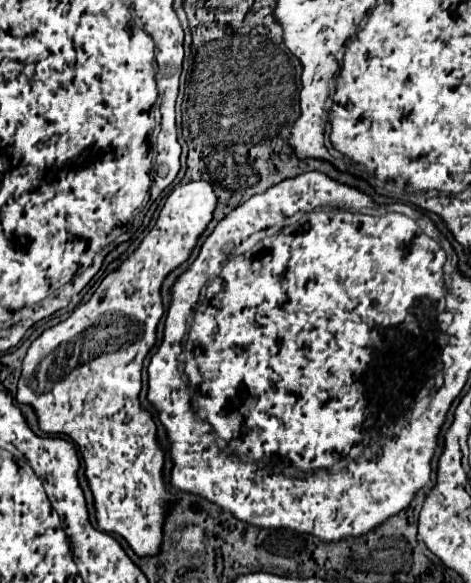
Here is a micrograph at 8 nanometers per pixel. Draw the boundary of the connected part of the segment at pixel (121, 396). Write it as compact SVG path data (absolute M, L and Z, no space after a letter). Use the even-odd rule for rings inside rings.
M208 181L176 185L160 211L156 227L148 233L142 245L116 271L104 277L90 301L76 307L66 321L46 329L28 347L28 353L22 361L22 375L18 379L16 401L34 409L40 431L64 433L78 445L86 465L84 475L94 495L96 521L100 531L122 535L138 557L154 557L160 553L164 539L164 519L170 513L170 505L176 501L164 483L164 451L156 439L156 423L152 415L142 409L138 399L142 363L156 343L156 327L164 315L160 287L166 275L170 275L192 255L200 235L212 221L216 201L218 199L214 195L214 187L210 187ZM102 315L108 315L106 325L100 325Z

